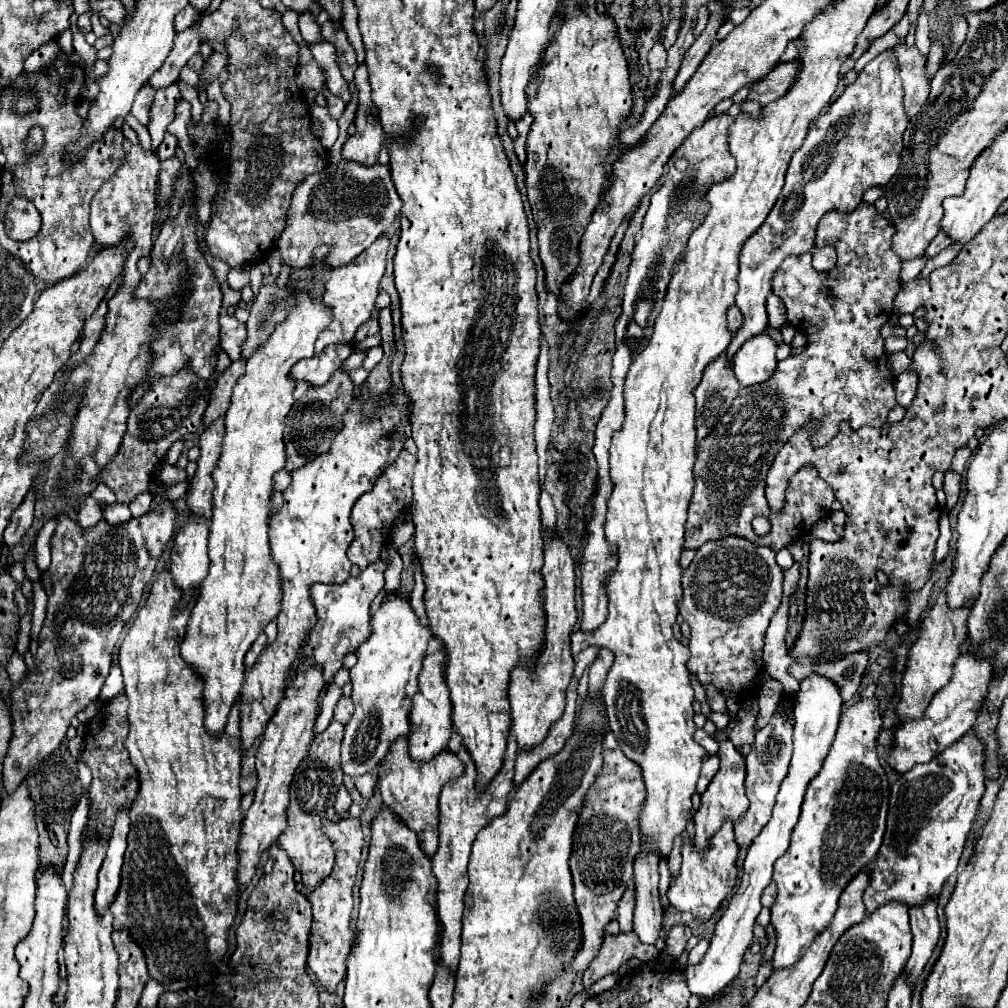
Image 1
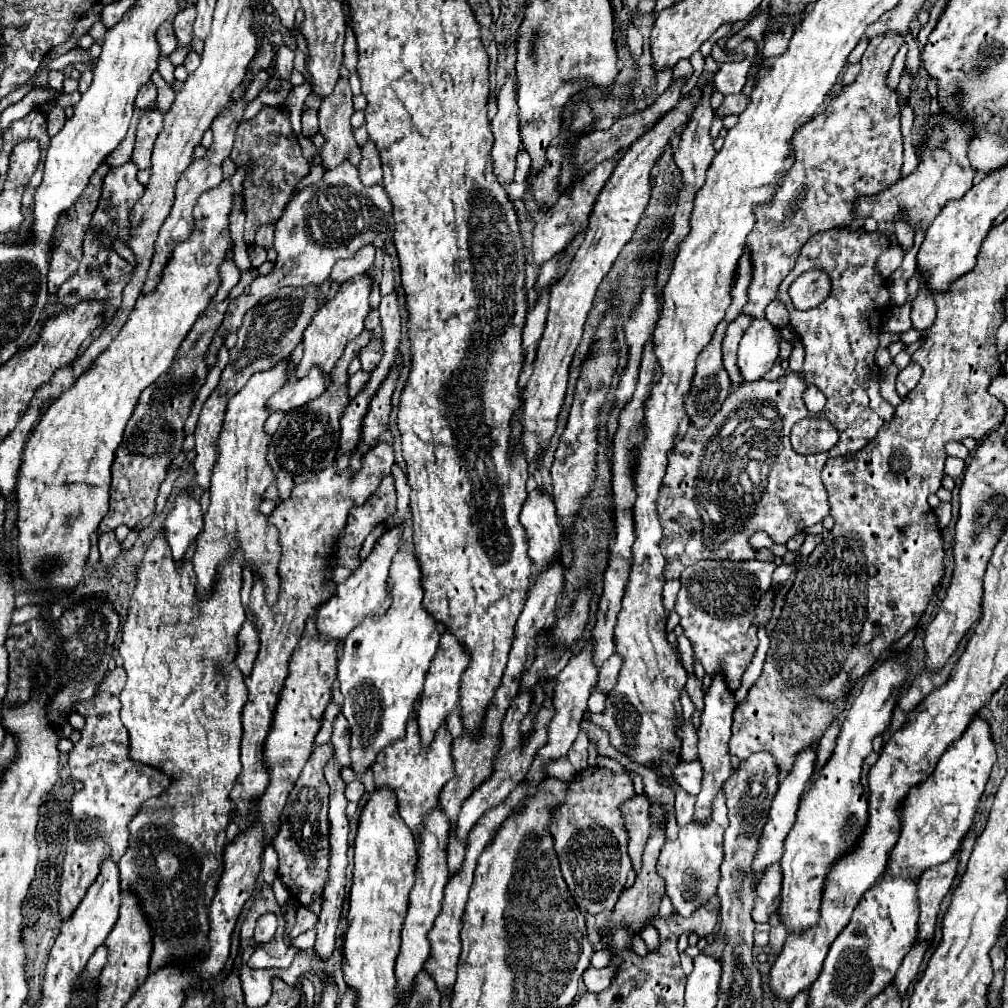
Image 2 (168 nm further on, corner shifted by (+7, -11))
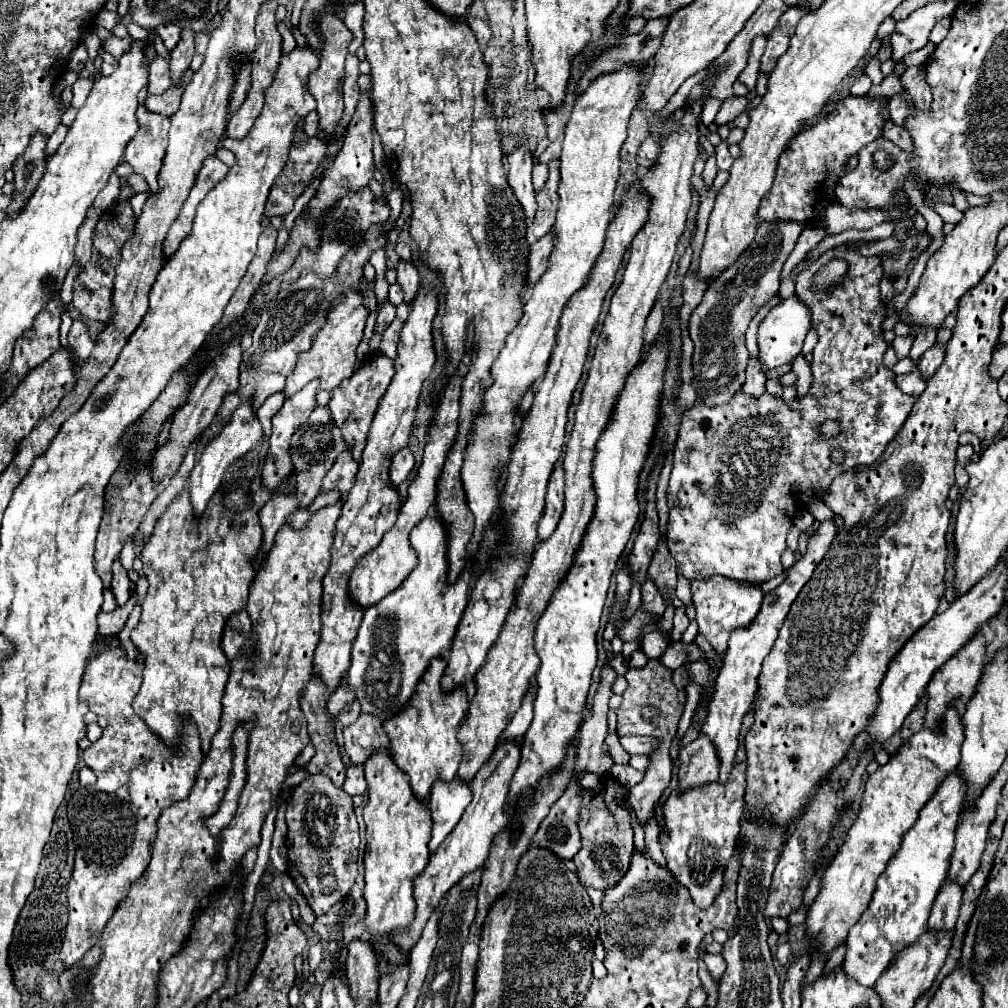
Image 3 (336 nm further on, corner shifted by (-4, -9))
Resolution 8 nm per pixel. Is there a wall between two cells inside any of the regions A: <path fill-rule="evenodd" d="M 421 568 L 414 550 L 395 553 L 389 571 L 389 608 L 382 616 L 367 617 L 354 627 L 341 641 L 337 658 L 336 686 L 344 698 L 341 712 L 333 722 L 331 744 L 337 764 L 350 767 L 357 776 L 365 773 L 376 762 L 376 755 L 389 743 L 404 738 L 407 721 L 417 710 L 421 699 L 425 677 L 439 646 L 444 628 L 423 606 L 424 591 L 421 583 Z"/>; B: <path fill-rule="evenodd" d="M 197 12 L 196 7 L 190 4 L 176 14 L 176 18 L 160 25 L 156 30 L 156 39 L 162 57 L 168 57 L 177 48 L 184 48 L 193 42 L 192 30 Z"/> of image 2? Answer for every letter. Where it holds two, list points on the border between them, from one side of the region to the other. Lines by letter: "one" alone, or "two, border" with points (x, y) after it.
A: two, border (341, 711), (351, 731), (350, 747), (348, 750), (352, 761), (351, 767)
B: two, border (173, 20), (172, 29), (177, 47)

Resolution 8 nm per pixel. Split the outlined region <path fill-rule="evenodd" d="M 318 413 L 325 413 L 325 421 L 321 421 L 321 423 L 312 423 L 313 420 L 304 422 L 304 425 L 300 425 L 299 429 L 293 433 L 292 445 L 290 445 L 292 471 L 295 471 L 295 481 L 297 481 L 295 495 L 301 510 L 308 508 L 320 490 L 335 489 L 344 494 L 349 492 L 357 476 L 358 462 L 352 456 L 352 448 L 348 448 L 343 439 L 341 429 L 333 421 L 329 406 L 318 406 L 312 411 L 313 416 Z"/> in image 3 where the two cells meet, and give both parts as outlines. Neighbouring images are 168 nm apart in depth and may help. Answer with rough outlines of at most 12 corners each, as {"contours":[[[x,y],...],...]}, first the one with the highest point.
{"contours":[[[329,406],[304,422],[290,445],[301,510],[322,490],[323,477],[348,449]],[[352,448],[340,453],[322,479],[322,490],[349,492],[358,462]]]}

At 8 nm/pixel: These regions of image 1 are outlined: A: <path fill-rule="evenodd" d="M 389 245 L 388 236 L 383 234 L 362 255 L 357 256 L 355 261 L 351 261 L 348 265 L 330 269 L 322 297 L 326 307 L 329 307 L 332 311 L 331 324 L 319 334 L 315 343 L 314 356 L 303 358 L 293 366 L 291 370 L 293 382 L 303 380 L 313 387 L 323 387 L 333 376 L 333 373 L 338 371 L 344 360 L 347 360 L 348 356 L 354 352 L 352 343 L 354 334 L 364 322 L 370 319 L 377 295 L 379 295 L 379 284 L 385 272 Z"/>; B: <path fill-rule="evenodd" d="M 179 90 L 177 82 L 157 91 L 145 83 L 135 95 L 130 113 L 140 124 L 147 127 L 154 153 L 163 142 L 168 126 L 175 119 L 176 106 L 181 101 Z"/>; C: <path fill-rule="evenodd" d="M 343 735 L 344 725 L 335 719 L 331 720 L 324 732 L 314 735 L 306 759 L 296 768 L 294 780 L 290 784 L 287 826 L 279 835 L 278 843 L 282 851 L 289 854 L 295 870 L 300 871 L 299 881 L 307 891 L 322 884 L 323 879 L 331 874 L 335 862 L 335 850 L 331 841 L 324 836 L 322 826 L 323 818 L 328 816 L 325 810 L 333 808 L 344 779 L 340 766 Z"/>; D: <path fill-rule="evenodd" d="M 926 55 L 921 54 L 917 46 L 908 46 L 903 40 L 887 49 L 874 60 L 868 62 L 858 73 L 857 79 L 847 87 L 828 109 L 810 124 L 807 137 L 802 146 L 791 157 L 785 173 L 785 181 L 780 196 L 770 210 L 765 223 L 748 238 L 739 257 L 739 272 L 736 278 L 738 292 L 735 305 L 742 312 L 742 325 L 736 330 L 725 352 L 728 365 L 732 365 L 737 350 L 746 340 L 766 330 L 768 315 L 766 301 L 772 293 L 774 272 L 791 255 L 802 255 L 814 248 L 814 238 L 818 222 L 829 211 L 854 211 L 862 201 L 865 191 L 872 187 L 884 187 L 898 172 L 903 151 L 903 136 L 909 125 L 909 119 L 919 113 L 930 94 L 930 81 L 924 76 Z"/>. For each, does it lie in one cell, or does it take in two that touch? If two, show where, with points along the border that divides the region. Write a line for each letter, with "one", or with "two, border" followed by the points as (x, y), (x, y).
A: two, border (351, 343), (332, 343), (314, 355)
B: two, border (156, 91), (149, 108), (147, 126)
C: one
D: two, border (892, 49), (903, 90), (903, 110), (908, 119)

